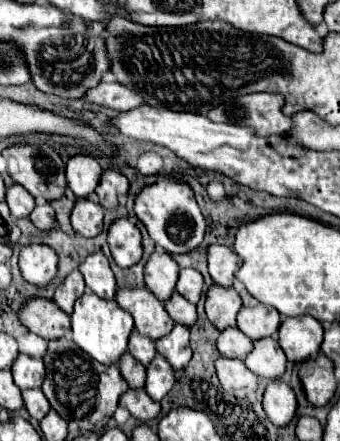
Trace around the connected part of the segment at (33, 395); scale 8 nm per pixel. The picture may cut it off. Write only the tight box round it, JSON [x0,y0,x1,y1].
[21,389,51,421]

